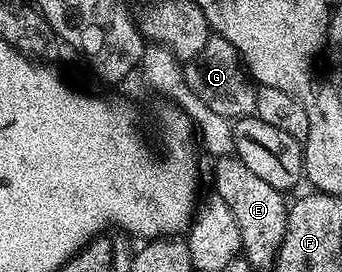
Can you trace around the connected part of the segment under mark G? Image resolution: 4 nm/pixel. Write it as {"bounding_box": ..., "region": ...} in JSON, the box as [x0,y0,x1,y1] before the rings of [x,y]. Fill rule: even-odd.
{"bounding_box":[182,35,258,122],"region":[[[211,35],[208,42],[204,42],[204,50],[196,54],[196,58],[185,61],[182,73],[196,98],[204,102],[209,110],[220,114],[231,122],[242,116],[252,116],[256,113],[256,98],[258,93],[252,83],[243,63],[238,59],[237,50],[224,37]]]}

